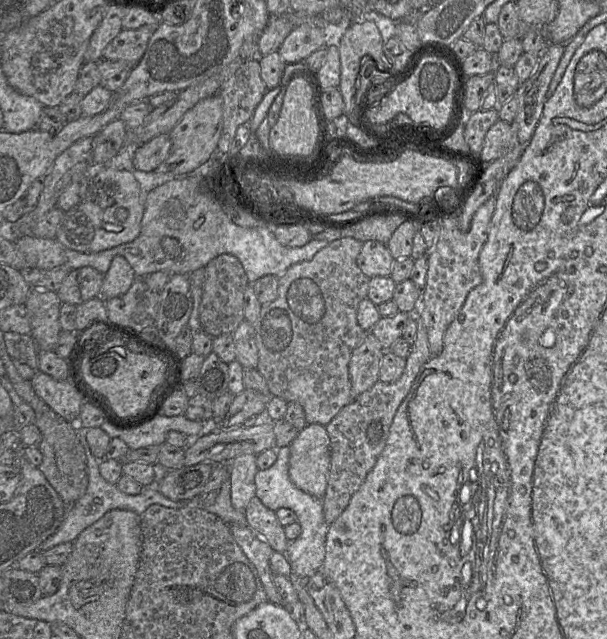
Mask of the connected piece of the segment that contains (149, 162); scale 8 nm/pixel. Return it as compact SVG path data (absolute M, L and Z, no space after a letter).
M161 134L133 150L133 170L153 172L161 168L171 150L169 134Z

